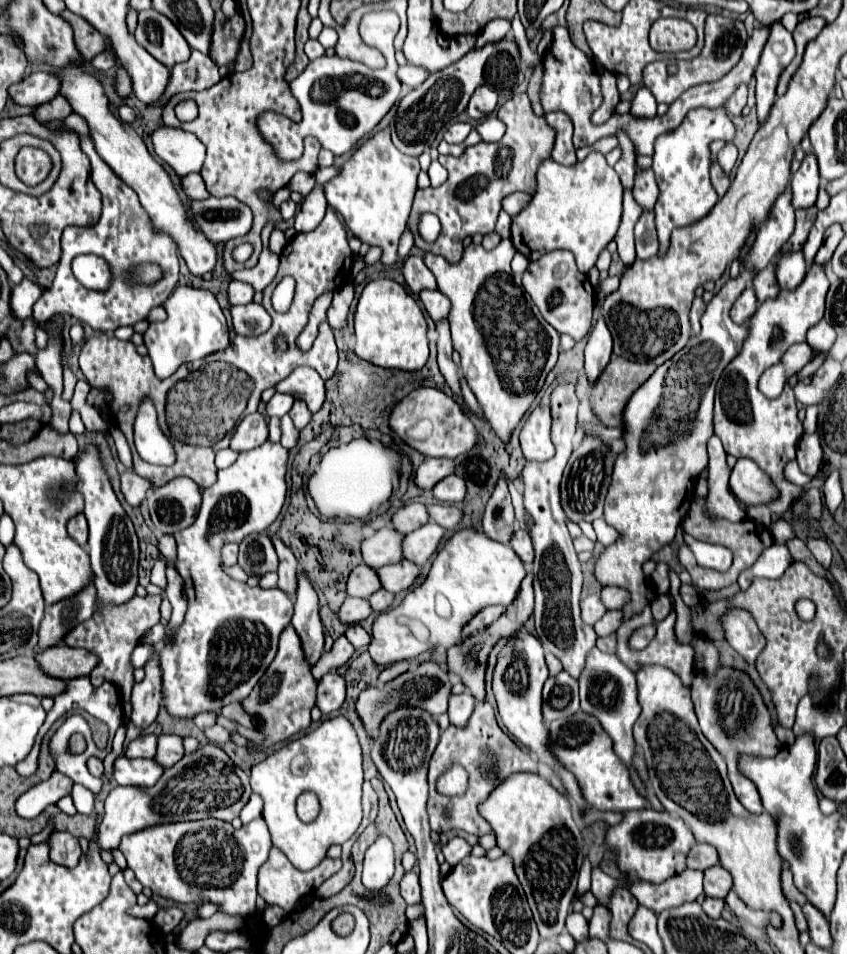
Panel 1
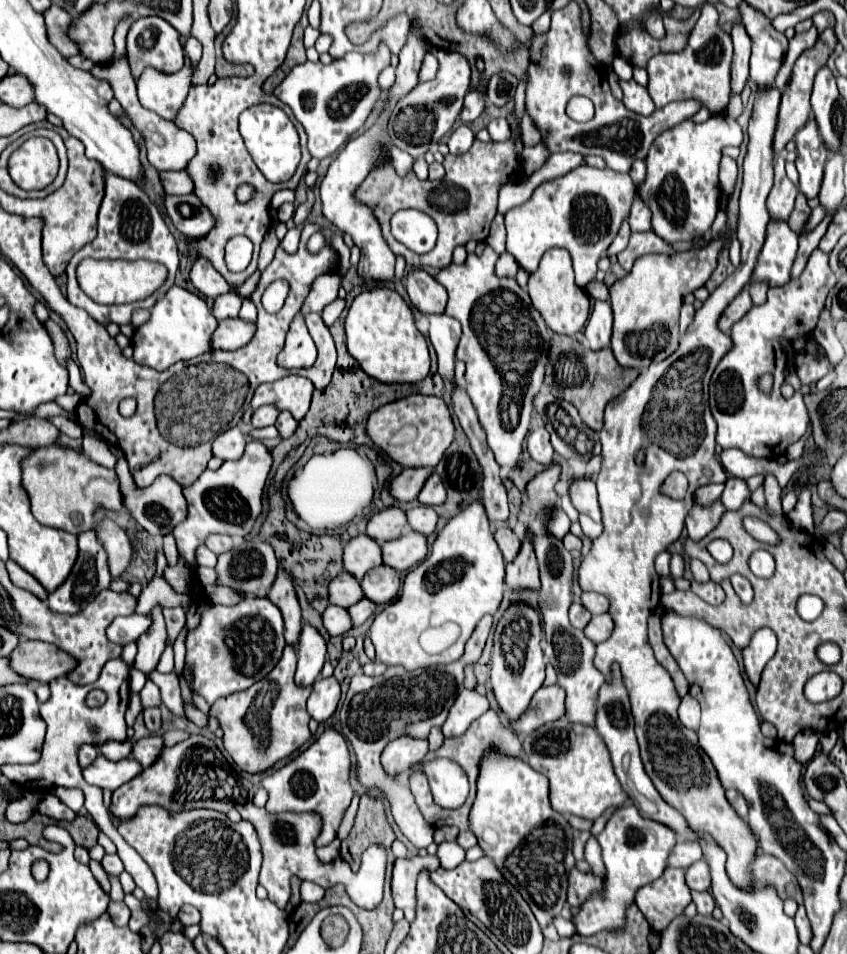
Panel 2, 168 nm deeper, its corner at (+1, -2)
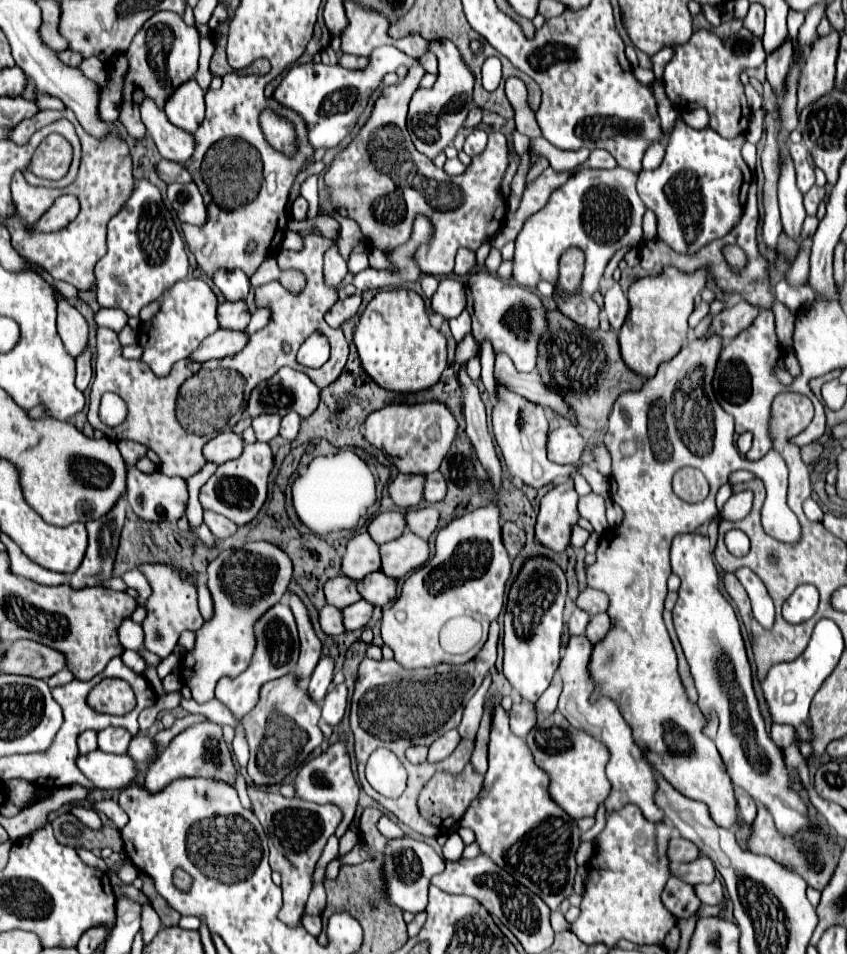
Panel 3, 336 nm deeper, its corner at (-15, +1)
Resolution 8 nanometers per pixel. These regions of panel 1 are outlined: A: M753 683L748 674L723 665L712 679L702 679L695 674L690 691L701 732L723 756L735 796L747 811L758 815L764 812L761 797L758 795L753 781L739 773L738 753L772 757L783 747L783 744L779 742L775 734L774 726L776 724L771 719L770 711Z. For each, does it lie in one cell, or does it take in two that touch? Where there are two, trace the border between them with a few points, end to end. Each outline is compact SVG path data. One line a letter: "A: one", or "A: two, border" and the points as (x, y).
A: one

